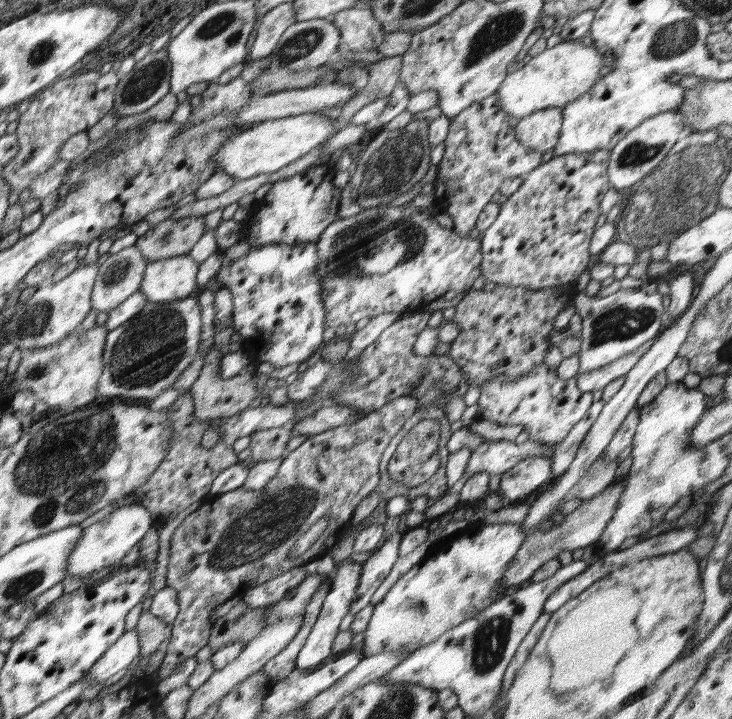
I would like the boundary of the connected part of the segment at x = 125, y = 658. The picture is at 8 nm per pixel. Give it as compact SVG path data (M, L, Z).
M134 629L122 635L116 644L89 670L89 678L97 680L101 685L110 680L122 669L128 669L134 658L138 658L140 650L139 636Z

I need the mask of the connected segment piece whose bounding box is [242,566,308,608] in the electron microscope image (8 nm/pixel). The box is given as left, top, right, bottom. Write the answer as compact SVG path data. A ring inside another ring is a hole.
M304 566L291 568L283 573L280 572L278 576L263 582L260 586L246 590L242 595L242 601L249 608L260 608L261 606L274 604L288 591L304 581L307 574Z

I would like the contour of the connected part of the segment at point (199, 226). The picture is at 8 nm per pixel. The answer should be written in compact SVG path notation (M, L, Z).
M204 215L188 216L186 218L177 218L176 220L166 219L150 226L144 235L137 238L134 246L141 249L142 256L148 262L173 256L188 255L192 247L205 233L204 229Z

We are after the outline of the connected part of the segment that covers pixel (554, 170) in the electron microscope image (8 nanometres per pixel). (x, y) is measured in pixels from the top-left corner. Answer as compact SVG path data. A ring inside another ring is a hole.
M592 152L554 155L546 164L541 164L524 176L521 187L501 205L500 214L480 240L481 276L484 282L497 283L498 287L505 285L534 290L576 285L580 274L590 264L588 244L600 216L601 200L606 191L613 187L613 184L608 184L608 177L604 172L604 176L598 178L598 164L592 158Z

